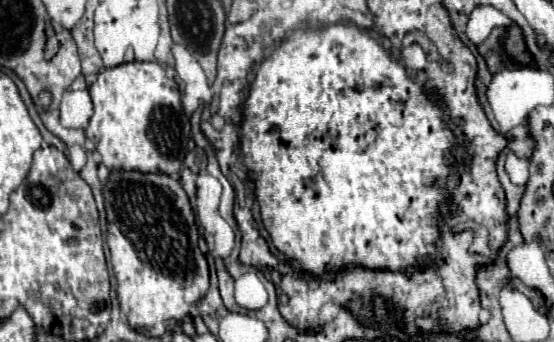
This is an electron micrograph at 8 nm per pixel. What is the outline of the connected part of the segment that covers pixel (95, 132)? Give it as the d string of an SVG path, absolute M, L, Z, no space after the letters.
M128 62L112 70L102 70L88 88L94 114L86 136L102 156L108 170L138 170L142 174L180 172L188 152L190 120L182 110L178 84L166 78L158 62Z

